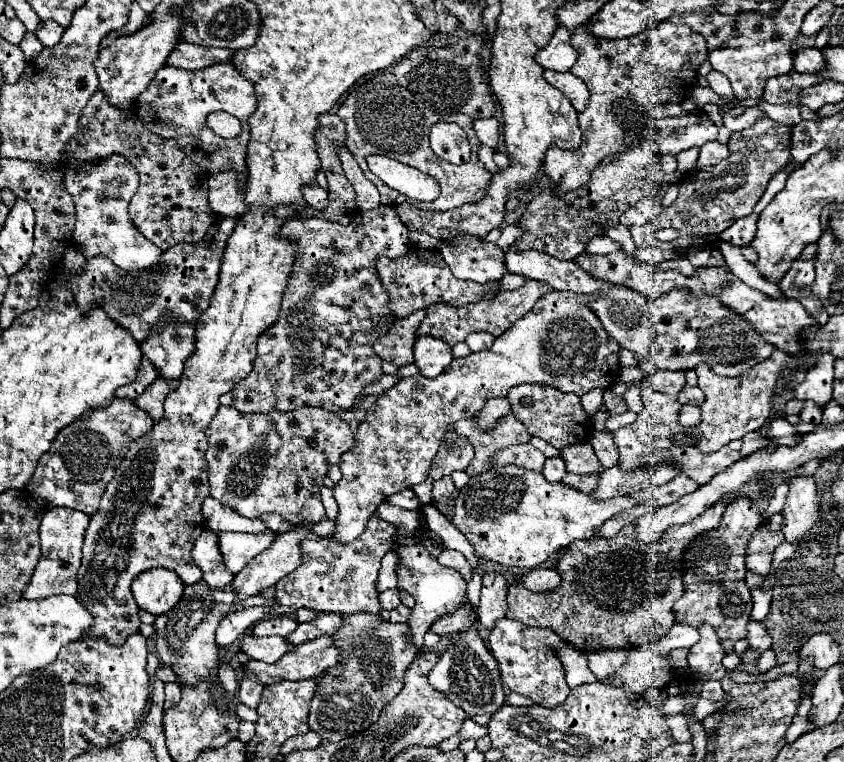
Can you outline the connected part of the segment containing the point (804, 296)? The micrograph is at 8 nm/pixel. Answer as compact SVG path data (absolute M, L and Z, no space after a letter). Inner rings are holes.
M797 260L791 268L791 272L787 272L787 276L779 282L779 290L793 300L799 300L803 304L803 308L809 312L811 318L815 318L819 324L823 324L823 320L827 320L827 310L823 308L821 300L811 292L811 284L815 278L815 270L811 262L803 262Z

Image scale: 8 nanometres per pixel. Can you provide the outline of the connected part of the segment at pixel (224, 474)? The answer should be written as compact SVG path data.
M369 396L361 408L333 414L311 406L297 408L295 412L243 414L221 406L205 432L209 438L205 458L209 464L211 496L249 518L275 512L291 524L323 522L327 518L319 496L323 478L329 466L339 464L343 452L355 444L355 428L375 400L375 396Z

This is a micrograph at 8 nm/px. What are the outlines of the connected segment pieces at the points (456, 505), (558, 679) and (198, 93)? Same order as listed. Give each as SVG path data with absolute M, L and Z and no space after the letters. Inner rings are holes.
M503 466L473 476L471 482L459 490L447 516L473 544L477 558L531 570L571 542L595 536L605 520L633 506L635 500L629 496L617 496L595 504L589 494L567 488L561 482L551 484L539 472Z
M501 618L495 622L489 634L489 650L493 652L503 684L517 694L529 696L539 706L559 706L569 696L571 688L565 682L565 670L561 660L557 658L557 648L567 646L555 632L547 628L527 628L517 620Z
M219 62L203 70L179 70L163 66L145 92L135 100L135 112L145 128L149 128L159 138L173 138L177 148L181 148L189 160L207 170L209 174L235 170L239 176L239 188L247 182L245 152L249 144L249 116L257 108L257 98L253 86L233 68L229 62ZM211 112L229 112L241 120L241 134L237 138L221 138L207 126L207 116Z

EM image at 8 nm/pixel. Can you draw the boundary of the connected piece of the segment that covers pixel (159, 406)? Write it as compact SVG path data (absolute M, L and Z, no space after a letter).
M157 378L137 400L137 408L143 408L155 422L159 418L163 418L163 402L167 398L169 392L173 392L177 388L179 380L163 380L163 378Z

